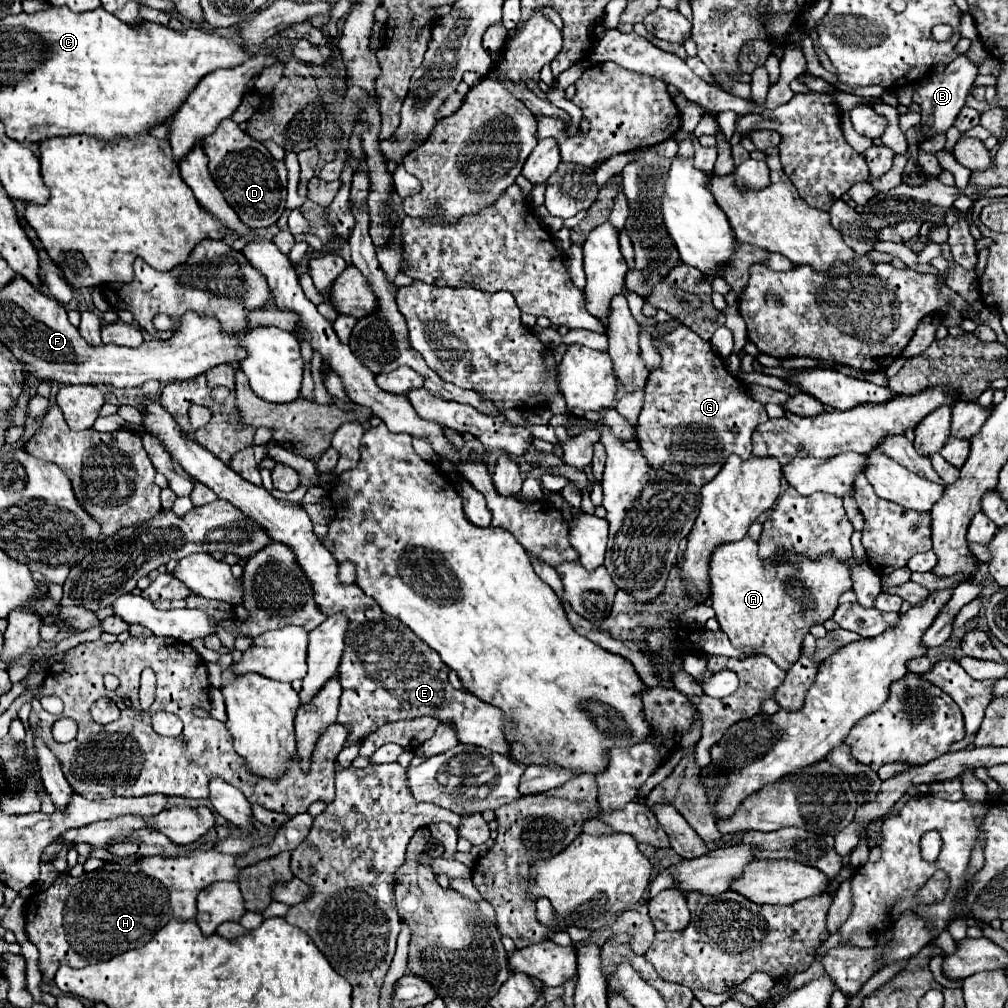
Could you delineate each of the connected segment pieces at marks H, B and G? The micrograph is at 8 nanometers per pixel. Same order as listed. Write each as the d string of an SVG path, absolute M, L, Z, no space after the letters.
M195 850L189 856L181 858L161 858L161 856L147 856L131 866L119 864L105 864L95 872L85 872L79 878L69 874L61 874L47 890L37 892L29 898L27 916L25 916L25 934L27 940L39 948L39 970L43 974L43 982L55 978L59 966L67 964L73 968L83 968L89 964L97 964L101 960L109 960L121 952L131 948L141 948L147 944L153 934L163 928L169 920L193 920L195 918L195 900L197 894L211 886L213 882L231 880L237 882L239 870L235 866L237 856L219 854L217 850Z
M961 54L961 56L957 56L957 60L953 60L945 68L943 76L941 74L931 74L927 78L927 82L921 82L921 84L915 86L913 102L921 108L921 134L923 134L925 140L933 138L937 134L945 134L953 126L957 114L965 106L965 98L967 98L975 78L977 78L977 66L973 66L969 62L969 58L965 54Z
M627 290L623 294L641 330L653 334L653 340L659 342L657 350L661 354L661 364L645 384L645 404L639 414L637 440L641 454L655 470L667 470L701 488L717 476L729 454L739 450L741 460L751 456L751 434L769 418L765 406L747 394L747 388L727 372L723 358L699 334L683 324L673 330L657 330L657 320L643 316L641 298Z

